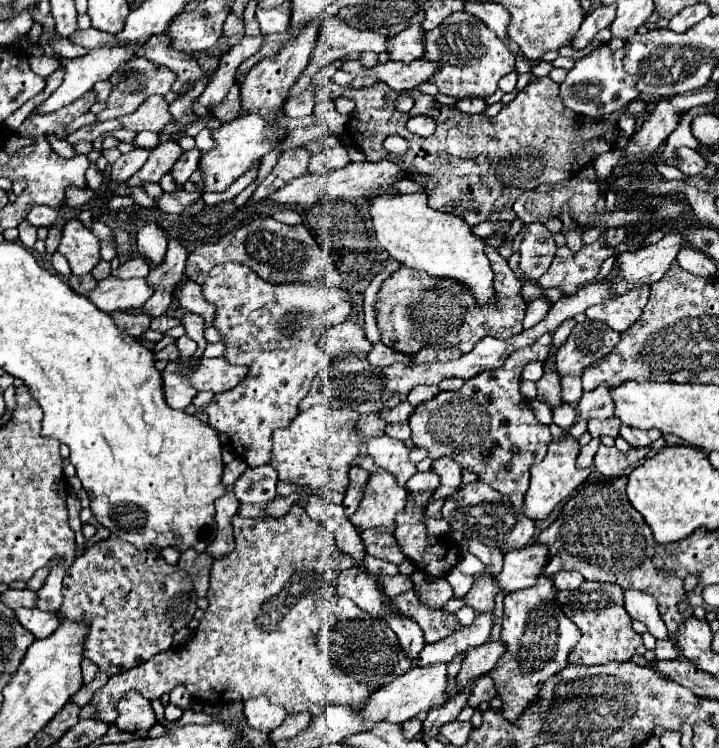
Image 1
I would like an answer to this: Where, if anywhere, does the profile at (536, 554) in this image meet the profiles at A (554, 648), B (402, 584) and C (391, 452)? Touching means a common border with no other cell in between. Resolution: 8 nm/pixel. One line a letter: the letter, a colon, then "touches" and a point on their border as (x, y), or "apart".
A: touches (525, 587)
B: apart
C: apart

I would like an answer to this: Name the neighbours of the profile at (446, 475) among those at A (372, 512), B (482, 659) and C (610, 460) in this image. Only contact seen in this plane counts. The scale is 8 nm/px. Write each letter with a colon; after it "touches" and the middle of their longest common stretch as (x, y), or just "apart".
A: apart
B: apart
C: apart

